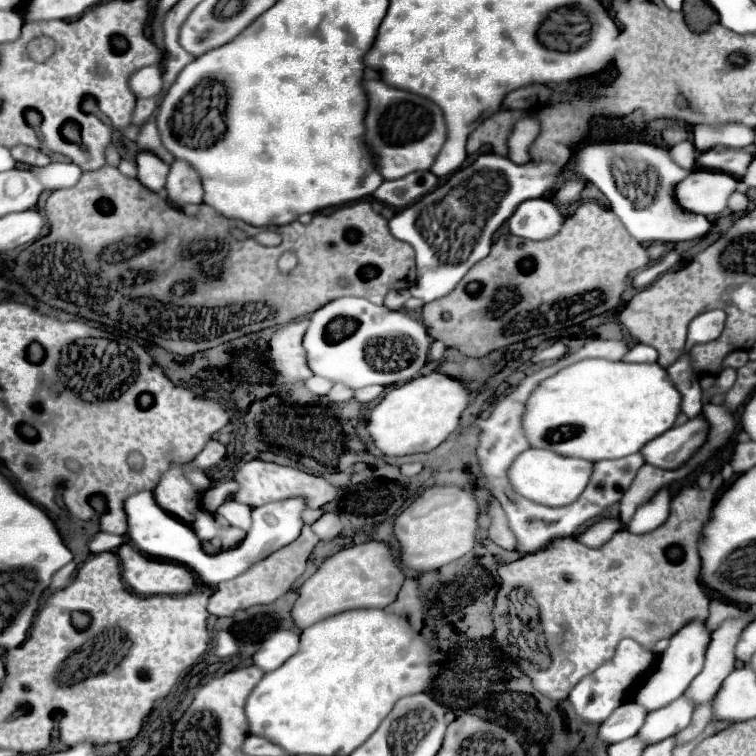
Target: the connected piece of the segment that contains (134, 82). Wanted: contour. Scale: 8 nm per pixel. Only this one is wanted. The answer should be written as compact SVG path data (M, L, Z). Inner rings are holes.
M162 61L140 69L130 77L130 89L136 97L152 97L162 91Z

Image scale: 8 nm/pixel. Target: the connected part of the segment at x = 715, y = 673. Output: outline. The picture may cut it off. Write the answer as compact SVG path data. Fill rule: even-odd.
M728 619L718 627L712 635L712 641L706 651L706 663L700 675L696 675L686 689L686 699L694 703L694 707L704 705L714 699L714 695L720 689L722 679L734 669L734 645L738 641L738 635L748 625L746 619Z

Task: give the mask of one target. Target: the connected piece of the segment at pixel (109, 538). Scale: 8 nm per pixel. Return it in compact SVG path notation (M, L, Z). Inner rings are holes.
M98 533L90 541L90 551L92 553L104 553L104 551L116 551L124 543L124 537L120 535L110 535L110 533Z

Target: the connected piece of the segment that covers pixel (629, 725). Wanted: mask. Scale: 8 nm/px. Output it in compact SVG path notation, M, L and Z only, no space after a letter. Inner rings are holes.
M624 703L622 707L614 709L610 719L606 719L600 725L596 737L598 737L600 743L606 743L606 745L630 739L642 727L644 717L646 717L646 711L640 705L636 705L636 703Z

